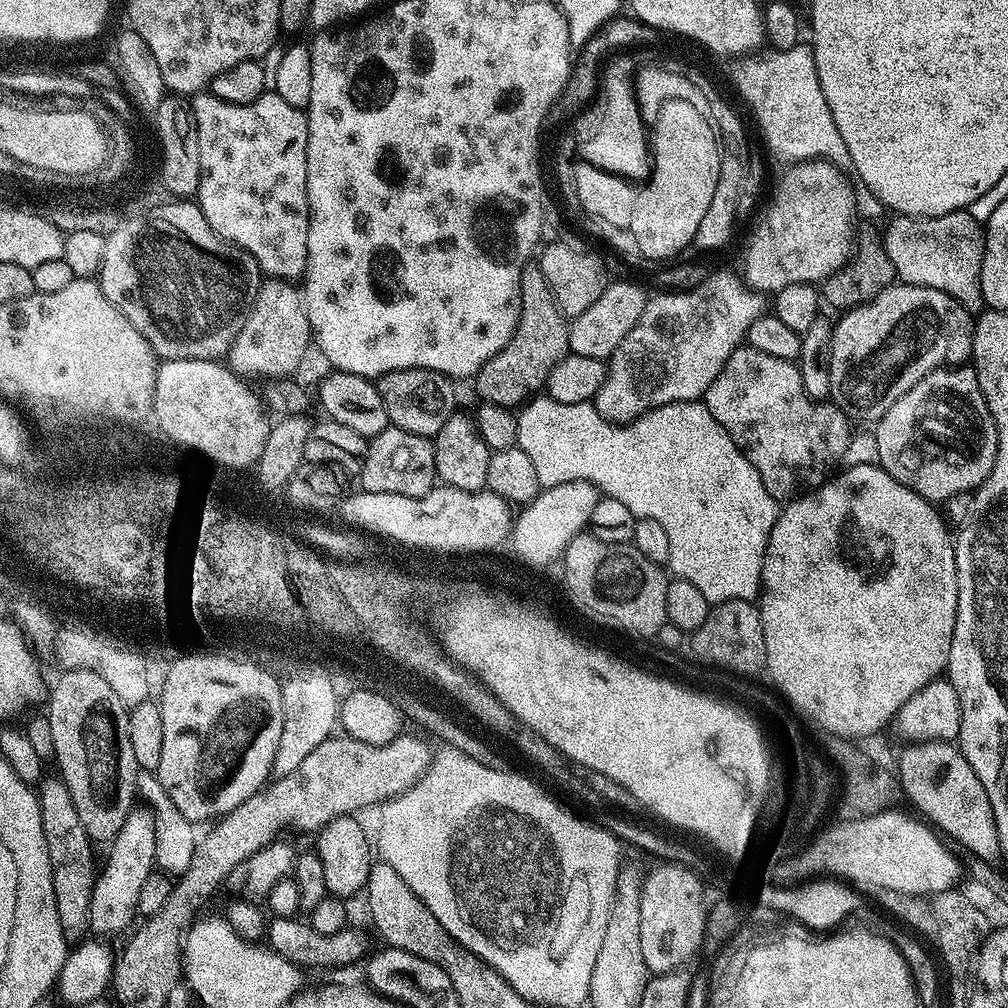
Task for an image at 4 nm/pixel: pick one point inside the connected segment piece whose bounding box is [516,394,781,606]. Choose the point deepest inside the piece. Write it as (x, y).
(676, 464)

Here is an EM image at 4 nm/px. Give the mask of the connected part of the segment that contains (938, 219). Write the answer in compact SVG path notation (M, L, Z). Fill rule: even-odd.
M966 210L941 216L901 216L892 218L882 232L886 254L894 262L903 283L926 286L950 294L966 311L979 314L986 305L982 294L984 228Z

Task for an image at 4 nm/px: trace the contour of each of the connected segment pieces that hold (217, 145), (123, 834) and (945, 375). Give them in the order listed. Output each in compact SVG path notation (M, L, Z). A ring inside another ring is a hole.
M205 90L191 97L190 103L194 122L198 122L201 173L196 196L206 222L210 222L214 234L250 253L265 277L299 281L308 270L308 235L312 218L308 205L308 118L305 109L290 106L290 102L272 90L265 91L249 104L222 102L222 98Z
M132 811L120 833L110 841L110 848L112 850L108 862L101 876L99 873L92 885L88 932L96 935L93 936L96 938L116 936L124 931L127 933L133 927L132 919L137 919L138 894L142 894L142 885L145 884L148 875L154 871L155 832L151 812Z
M945 366L936 368L930 374L926 374L926 378L922 378L922 382L918 382L910 390L906 390L906 394L902 394L902 398L898 398L898 402L894 402L894 406L890 406L890 410L886 410L886 414L882 414L879 420L875 421L874 433L878 442L879 467L885 468L895 480L902 482L902 486L914 490L923 500L929 502L937 502L936 500L946 502L954 494L972 492L979 488L981 482L986 479L994 466L994 458L996 457L996 423L992 417L992 411L988 408L986 398L978 386L976 369L971 366Z

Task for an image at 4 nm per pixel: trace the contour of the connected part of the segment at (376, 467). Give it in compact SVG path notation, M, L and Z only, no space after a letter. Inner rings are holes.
M389 426L382 434L368 440L368 452L362 457L359 469L363 491L374 494L402 494L406 498L422 498L437 487L436 467L434 466L435 443L427 436L410 434Z

